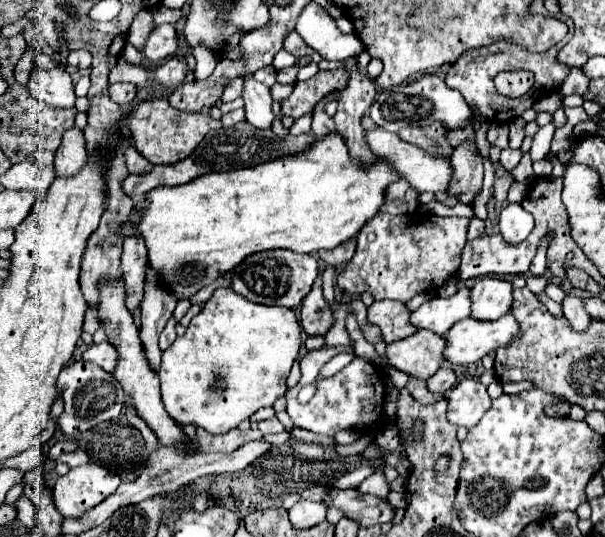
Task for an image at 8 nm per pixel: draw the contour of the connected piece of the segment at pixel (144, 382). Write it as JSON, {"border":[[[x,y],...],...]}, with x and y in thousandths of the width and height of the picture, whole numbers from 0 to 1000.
{"border":[[[203,516],[167,520],[167,531],[164,531],[164,568],[160,568],[160,575],[164,575],[164,601],[167,601],[167,613],[177,624],[177,635],[197,657],[197,672],[193,672],[193,683],[187,691],[187,702],[203,717],[203,724],[207,724],[207,732],[213,739],[213,754],[226,765],[226,773],[260,810],[263,825],[269,825],[273,832],[286,832],[286,836],[293,836],[302,847],[326,844],[329,829],[319,825],[319,818],[306,810],[299,788],[293,788],[273,765],[273,758],[269,758],[266,732],[263,732],[263,698],[250,683],[246,669],[240,665],[240,646],[236,646],[236,639],[230,631],[230,613],[226,613],[226,605],[220,598],[217,579],[207,568],[207,557],[210,557],[210,549],[207,549],[207,523],[203,523]]]}

